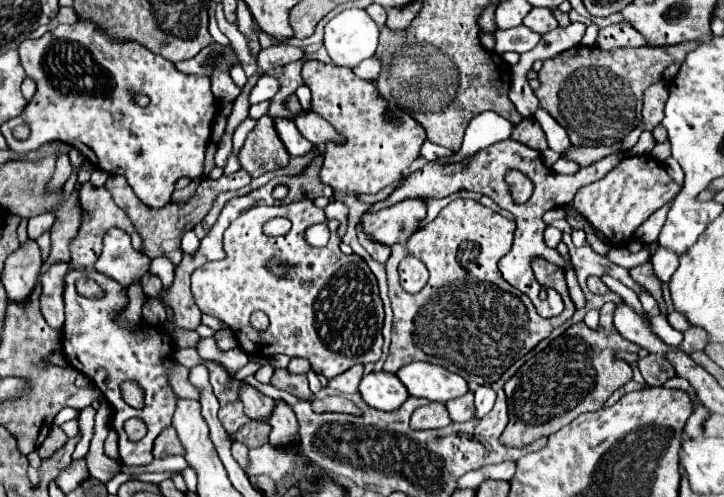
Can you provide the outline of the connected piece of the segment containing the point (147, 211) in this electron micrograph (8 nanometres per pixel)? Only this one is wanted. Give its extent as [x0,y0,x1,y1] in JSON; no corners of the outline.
[105,169,251,267]

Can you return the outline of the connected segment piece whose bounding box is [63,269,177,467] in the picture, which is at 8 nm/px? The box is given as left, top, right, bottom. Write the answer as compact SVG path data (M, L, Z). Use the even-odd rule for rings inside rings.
M73 269L65 275L63 279L63 301L65 301L65 325L63 325L63 353L69 359L69 363L81 371L85 377L91 379L95 387L101 389L109 405L113 407L113 419L111 427L119 435L119 453L125 461L125 465L135 467L135 465L149 465L153 461L151 449L155 437L171 425L173 413L177 407L175 393L169 383L169 371L165 367L165 361L173 359L175 347L173 347L173 337L163 331L163 325L151 325L145 319L141 319L131 331L125 329L119 323L119 315L127 309L129 297L127 297L127 285L117 283L115 279L99 273L99 271L83 271L83 269ZM79 277L91 277L95 279L103 289L105 297L101 299L87 299L79 297L75 291L75 281ZM127 379L135 379L141 383L145 389L145 407L143 409L131 409L119 391L119 385ZM137 413L141 421L147 425L147 435L131 443L123 431L123 423L127 421L127 415Z

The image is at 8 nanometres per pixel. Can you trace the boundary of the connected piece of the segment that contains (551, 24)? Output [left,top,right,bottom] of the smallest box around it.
[523,9,557,35]

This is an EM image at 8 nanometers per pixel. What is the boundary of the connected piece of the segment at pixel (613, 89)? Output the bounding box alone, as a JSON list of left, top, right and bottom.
[535,41,699,145]

